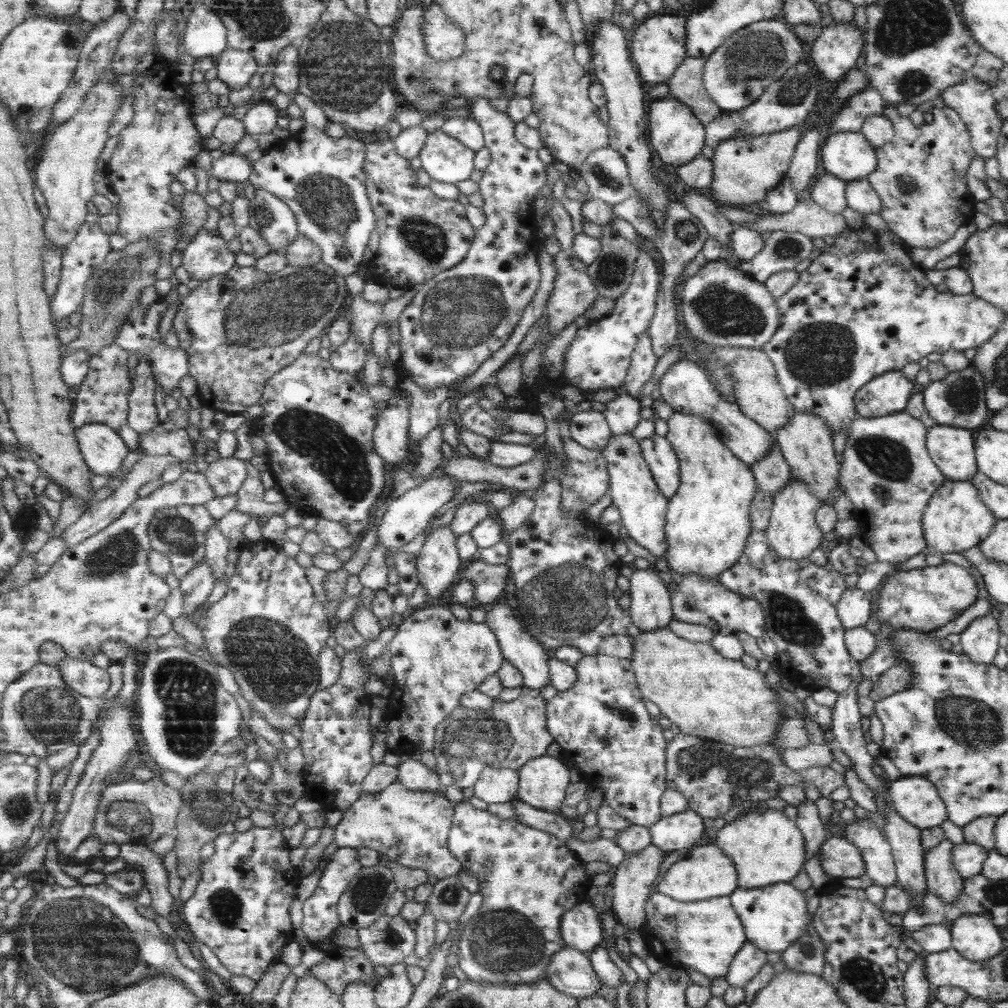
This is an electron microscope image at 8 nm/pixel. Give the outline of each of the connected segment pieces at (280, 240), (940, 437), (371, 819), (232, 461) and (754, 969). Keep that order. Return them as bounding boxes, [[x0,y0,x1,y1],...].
[[250,188,301,253],[926,424,978,481],[335,778,464,880],[206,458,249,497],[725,942,766,988]]

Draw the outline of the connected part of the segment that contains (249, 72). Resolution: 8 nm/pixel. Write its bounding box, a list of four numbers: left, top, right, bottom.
[218,47,260,90]

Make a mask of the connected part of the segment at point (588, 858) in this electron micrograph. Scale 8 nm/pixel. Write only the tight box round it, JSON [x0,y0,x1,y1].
[568,837,629,868]

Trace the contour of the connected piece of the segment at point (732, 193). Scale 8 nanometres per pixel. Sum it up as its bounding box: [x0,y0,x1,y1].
[709,128,801,211]

